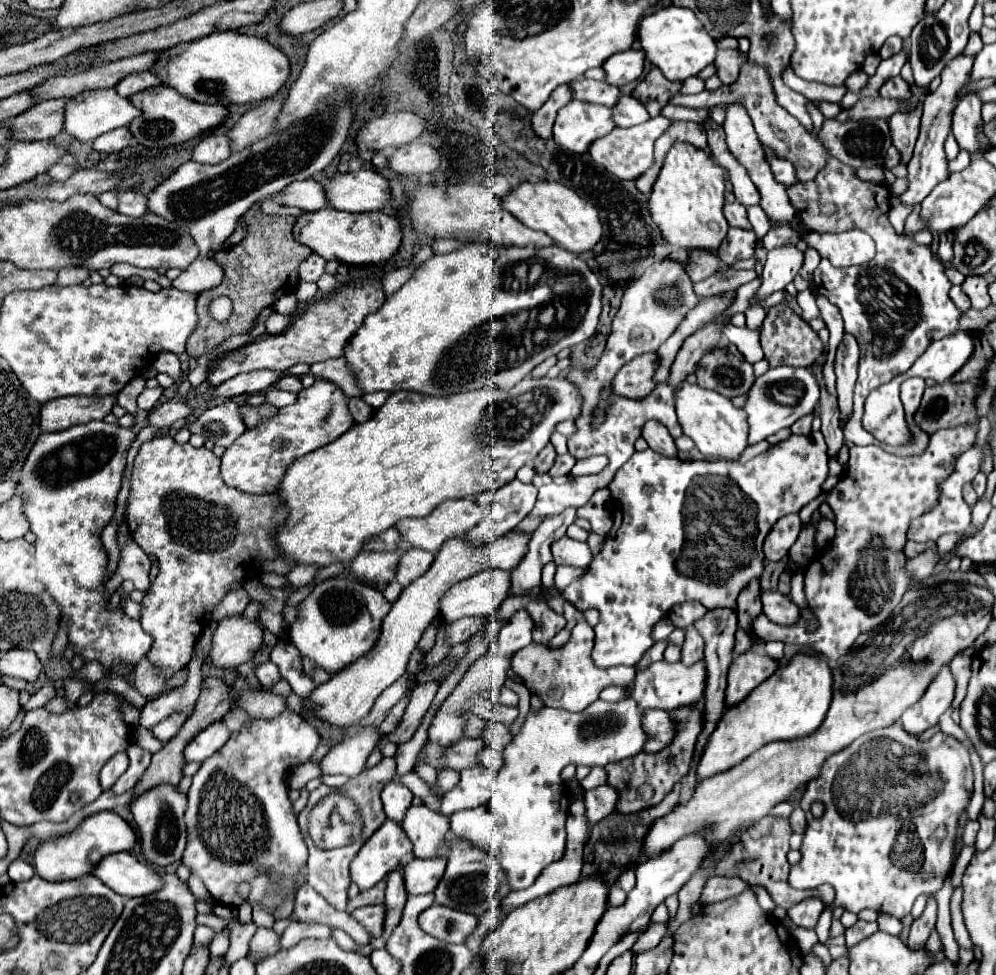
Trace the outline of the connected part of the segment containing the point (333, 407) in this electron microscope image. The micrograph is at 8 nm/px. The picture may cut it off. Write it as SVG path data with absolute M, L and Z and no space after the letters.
M316 380L312 388L298 394L296 404L280 408L276 416L260 420L256 428L246 430L234 444L222 454L222 478L228 486L234 486L248 494L272 494L286 468L300 456L314 452L352 428L354 418L348 412L348 398L330 380Z

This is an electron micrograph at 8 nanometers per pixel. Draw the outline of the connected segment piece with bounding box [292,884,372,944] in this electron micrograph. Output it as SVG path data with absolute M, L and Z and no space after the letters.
M304 884L298 894L296 894L296 902L294 902L294 912L292 912L294 920L312 920L312 922L320 922L326 924L330 928L338 928L344 930L348 936L352 936L358 944L368 944L370 942L370 934L346 912L338 912L334 906L330 906L314 888L310 888L308 884Z

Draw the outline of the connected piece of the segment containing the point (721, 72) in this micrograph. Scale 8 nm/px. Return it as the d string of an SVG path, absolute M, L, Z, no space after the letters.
M718 50L714 66L716 66L716 76L722 80L722 84L732 84L738 78L744 60L746 56L742 56L742 52L738 50Z

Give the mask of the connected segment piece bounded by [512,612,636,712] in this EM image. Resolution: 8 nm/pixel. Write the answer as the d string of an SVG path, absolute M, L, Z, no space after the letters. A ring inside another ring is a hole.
M584 612L576 614L576 626L572 628L570 640L562 648L546 648L544 644L528 644L526 648L518 650L512 658L512 668L516 674L520 674L530 690L534 690L546 706L562 708L568 712L582 712L586 706L590 706L594 700L598 700L598 694L602 688L616 684L616 686L628 686L634 680L636 670L630 666L614 666L614 668L596 668L590 652L592 652L592 640L594 630L586 622ZM560 698L560 700L550 700Z

